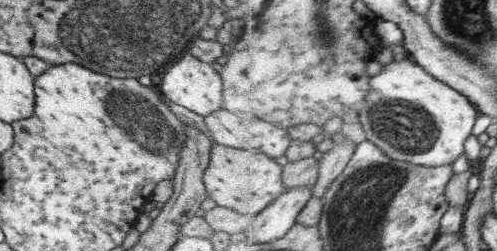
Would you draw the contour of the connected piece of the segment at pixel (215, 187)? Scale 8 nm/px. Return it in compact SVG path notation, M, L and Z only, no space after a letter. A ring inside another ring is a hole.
M213 146L209 154L209 166L203 172L202 181L209 198L216 206L241 212L241 214L259 214L273 200L283 194L285 184L281 180L283 166L277 164L263 152L257 150L237 150L227 146Z

